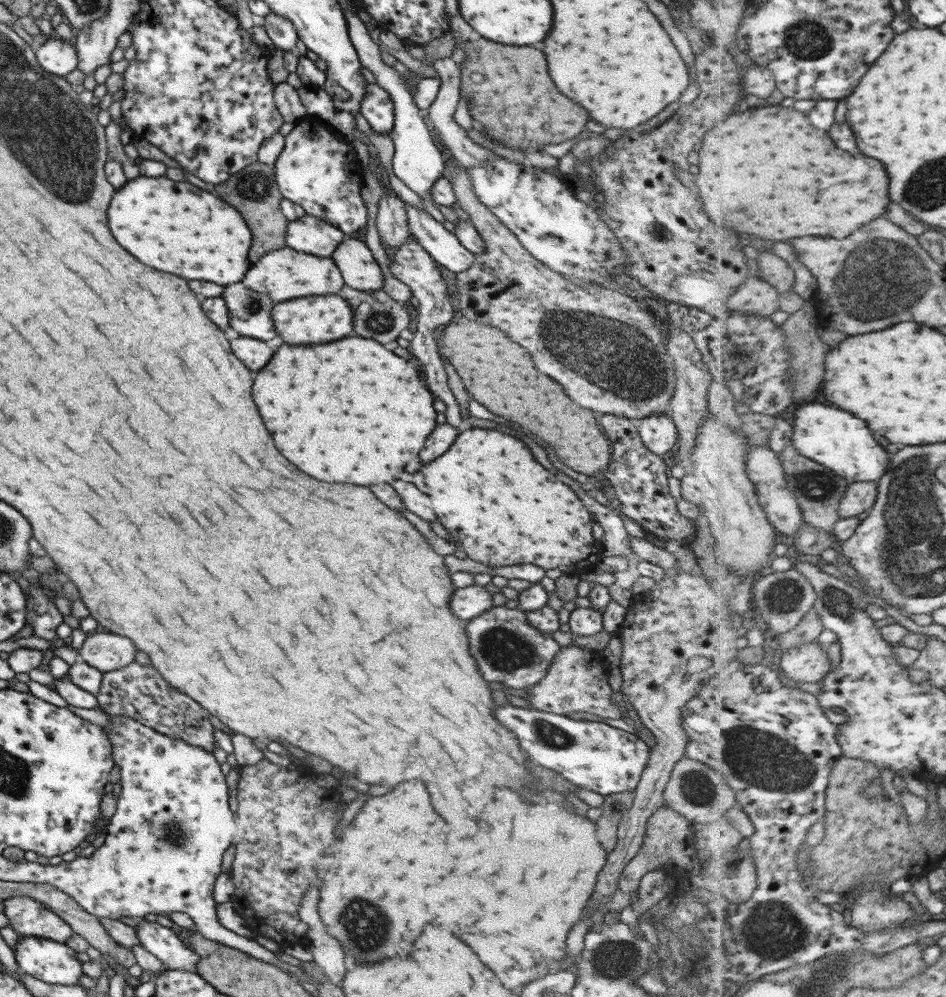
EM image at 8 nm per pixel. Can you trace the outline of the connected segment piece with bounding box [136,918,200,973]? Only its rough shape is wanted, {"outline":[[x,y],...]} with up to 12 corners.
{"outline":[[140,918],[140,944],[167,970],[195,972],[200,955],[174,929]]}

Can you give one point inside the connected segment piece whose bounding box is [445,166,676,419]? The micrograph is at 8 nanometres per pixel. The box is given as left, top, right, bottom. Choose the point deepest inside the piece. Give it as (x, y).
(608, 351)

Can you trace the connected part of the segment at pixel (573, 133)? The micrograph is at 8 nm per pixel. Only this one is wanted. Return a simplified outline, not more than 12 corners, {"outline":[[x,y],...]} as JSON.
{"outline":[[466,41],[461,90],[487,138],[544,153],[587,135],[540,50]]}

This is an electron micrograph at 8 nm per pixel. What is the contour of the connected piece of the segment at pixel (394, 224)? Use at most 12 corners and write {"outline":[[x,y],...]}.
{"outline":[[390,188],[376,227],[394,251],[410,235],[406,205]]}

